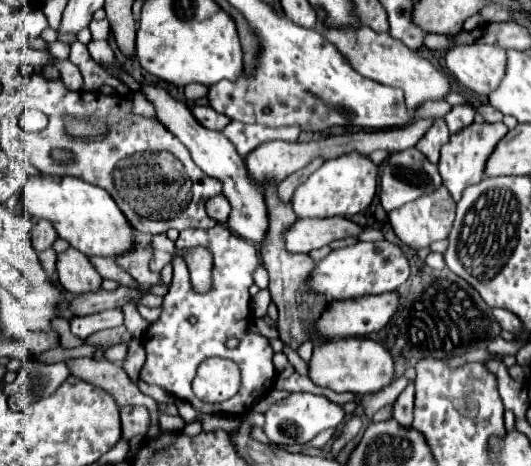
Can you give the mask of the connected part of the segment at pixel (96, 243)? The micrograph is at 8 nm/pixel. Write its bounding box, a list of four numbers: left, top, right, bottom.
[20,174,134,258]

